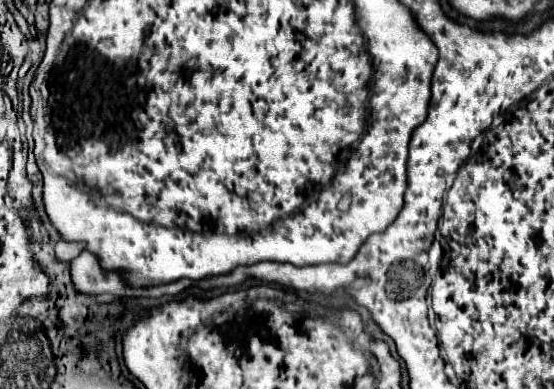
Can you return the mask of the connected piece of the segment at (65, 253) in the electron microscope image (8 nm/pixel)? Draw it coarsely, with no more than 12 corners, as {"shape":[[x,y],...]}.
{"shape":[[65,243],[55,245],[57,261],[71,263],[81,253],[81,243]]}

